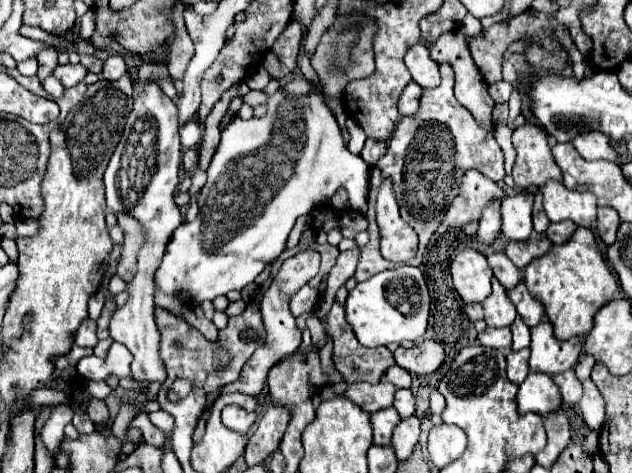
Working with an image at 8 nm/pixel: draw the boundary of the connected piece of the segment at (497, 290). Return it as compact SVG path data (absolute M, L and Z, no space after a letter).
M496 278L492 280L492 294L482 302L482 306L484 306L484 320L488 326L494 328L510 326L516 318L516 306L512 306L506 288L500 286Z

